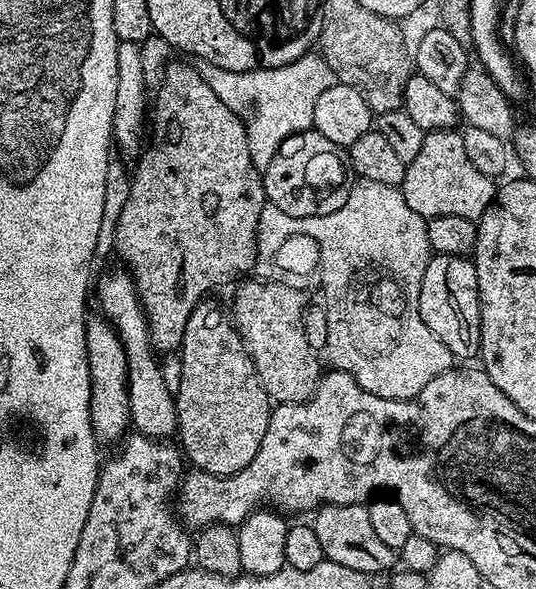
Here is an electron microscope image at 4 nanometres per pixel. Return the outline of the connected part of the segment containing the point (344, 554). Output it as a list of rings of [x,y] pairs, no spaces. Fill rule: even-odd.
[[[364,504],[359,505],[323,505],[320,509],[312,514],[311,524],[315,531],[315,536],[319,538],[319,544],[323,547],[326,561],[334,561],[335,563],[343,563],[343,567],[352,567],[355,571],[363,571],[364,573],[384,573],[390,572],[393,561],[395,565],[395,549],[388,545],[381,538],[381,533],[377,530],[377,525],[373,522],[371,514],[365,510]]]

